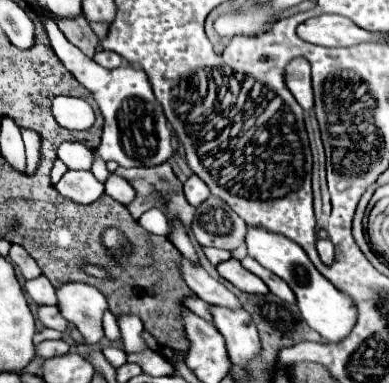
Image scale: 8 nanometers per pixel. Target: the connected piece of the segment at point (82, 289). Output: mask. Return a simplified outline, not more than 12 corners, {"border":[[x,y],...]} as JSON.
{"border":[[63,283],[57,309],[79,327],[85,345],[103,337],[107,309],[99,289]]}

